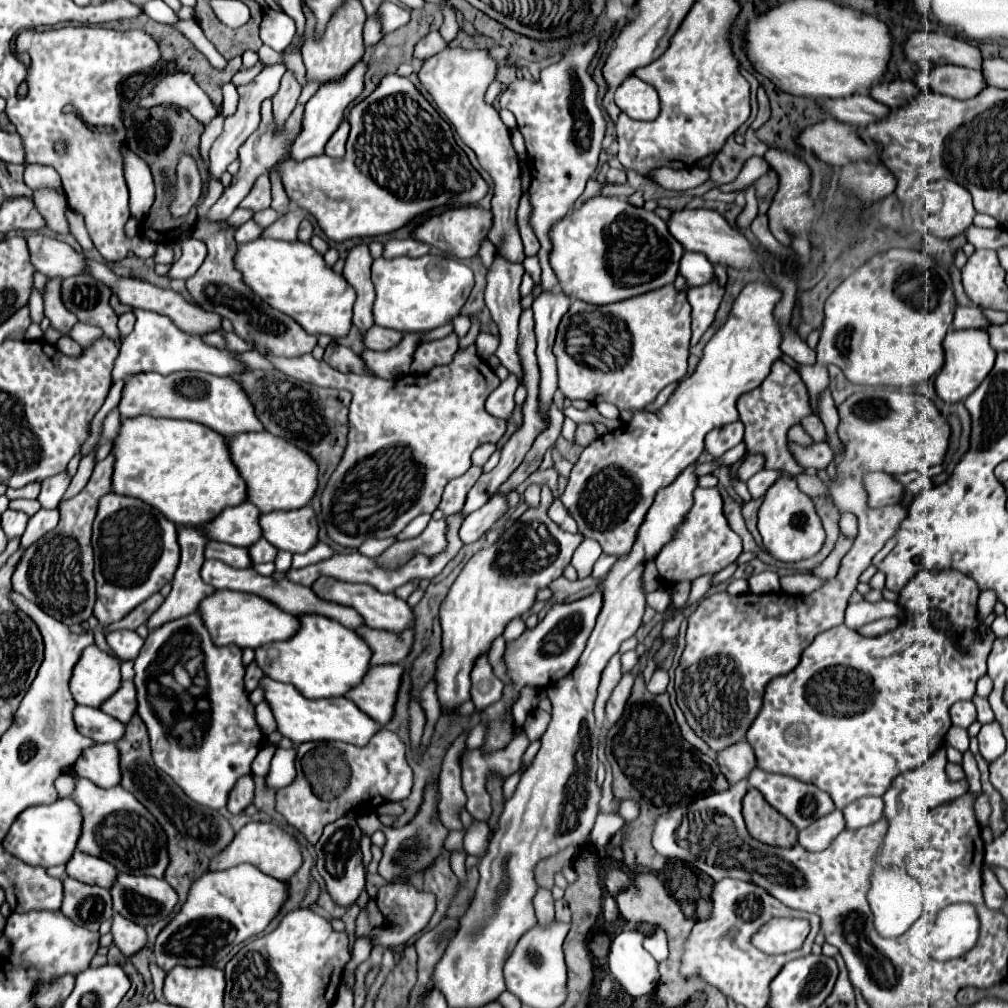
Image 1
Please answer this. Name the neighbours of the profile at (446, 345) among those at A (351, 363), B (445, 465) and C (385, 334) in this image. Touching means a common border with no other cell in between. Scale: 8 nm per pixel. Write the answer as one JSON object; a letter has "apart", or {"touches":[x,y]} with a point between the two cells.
{"A":"apart","B":{"touches":[434,366]},"C":"apart"}

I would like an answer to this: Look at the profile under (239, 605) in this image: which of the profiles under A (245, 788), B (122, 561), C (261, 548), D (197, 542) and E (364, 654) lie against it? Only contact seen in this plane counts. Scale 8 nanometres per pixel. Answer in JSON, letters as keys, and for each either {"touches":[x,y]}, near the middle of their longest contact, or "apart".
{"A":"apart","B":"apart","C":"apart","D":{"touches":[203,599]},"E":{"touches":[282,640]}}

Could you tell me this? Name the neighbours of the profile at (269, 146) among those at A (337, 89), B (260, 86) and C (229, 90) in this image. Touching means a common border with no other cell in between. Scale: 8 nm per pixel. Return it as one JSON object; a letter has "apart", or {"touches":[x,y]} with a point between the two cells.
{"A":{"touches":[300,127]},"B":{"touches":[257,125]},"C":"apart"}

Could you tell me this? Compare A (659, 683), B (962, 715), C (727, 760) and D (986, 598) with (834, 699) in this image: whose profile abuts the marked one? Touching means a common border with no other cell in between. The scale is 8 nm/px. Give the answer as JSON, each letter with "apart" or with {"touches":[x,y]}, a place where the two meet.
{"A":"apart","B":{"touches":[951,707]},"C":{"touches":[753,752]},"D":{"touches":[976,609]}}

